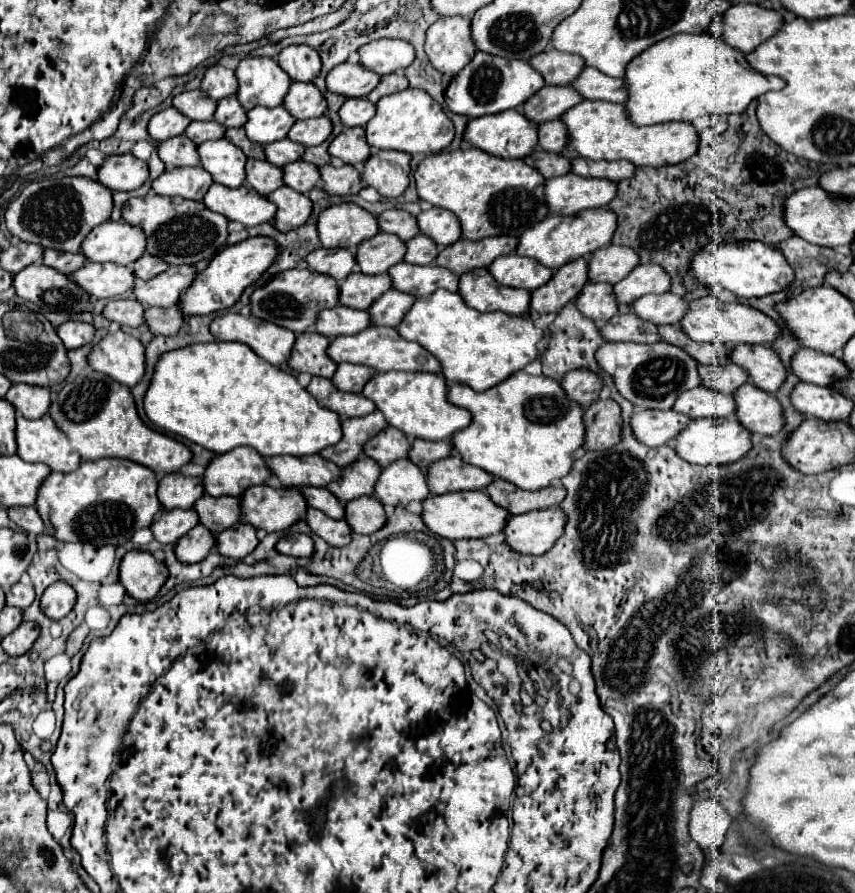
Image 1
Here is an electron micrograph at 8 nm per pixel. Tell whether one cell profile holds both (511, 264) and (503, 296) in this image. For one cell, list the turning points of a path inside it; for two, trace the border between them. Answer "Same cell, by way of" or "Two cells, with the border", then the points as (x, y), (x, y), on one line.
Two cells, with the border (487, 268), (487, 270), (489, 270), (489, 272), (494, 276), (494, 279), (500, 285), (511, 288), (527, 289), (531, 292)

